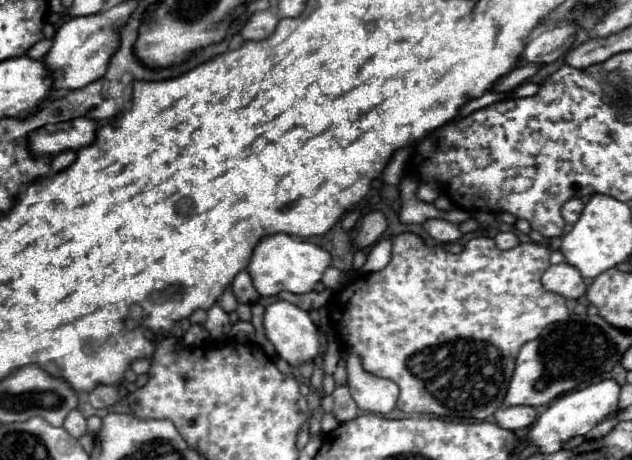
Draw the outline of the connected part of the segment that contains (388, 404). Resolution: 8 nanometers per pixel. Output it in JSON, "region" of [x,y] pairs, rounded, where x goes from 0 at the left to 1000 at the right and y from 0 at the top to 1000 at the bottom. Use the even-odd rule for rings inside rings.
{"region":[[[551,774],[547,796],[551,843],[560,874],[566,874],[570,891],[589,900],[614,900],[627,887],[633,848],[620,826],[576,809],[566,787],[566,774]]]}

